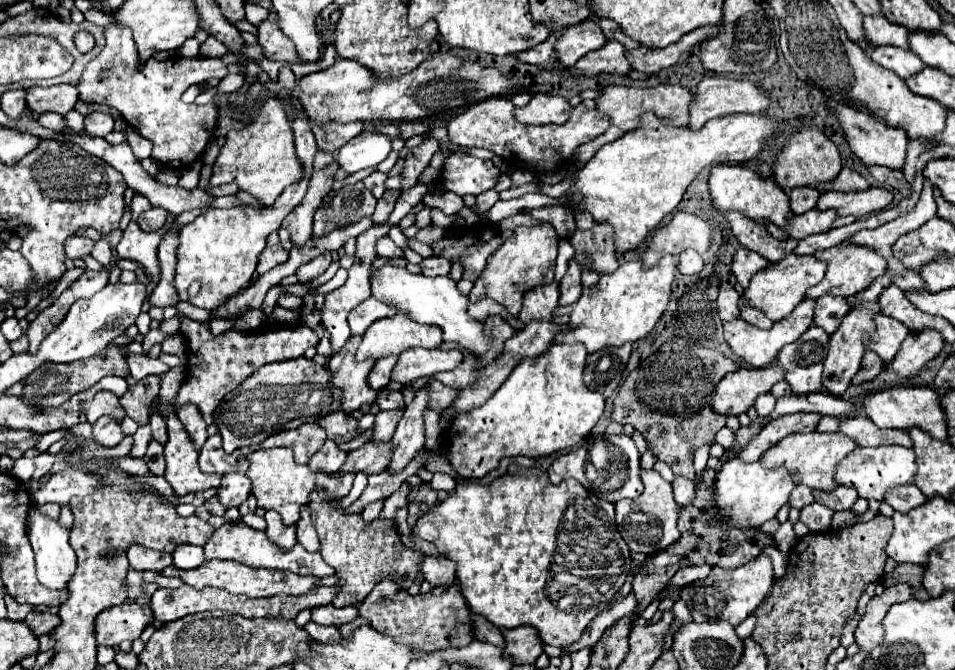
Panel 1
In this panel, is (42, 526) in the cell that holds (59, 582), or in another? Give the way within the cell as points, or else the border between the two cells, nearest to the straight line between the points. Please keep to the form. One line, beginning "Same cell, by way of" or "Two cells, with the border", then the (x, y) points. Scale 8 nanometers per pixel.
Same cell, by way of (53, 554)

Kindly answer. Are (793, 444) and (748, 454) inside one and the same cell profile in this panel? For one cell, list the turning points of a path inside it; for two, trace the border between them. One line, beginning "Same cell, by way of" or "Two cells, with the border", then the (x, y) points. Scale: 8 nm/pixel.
Two cells, with the border (760, 460), (766, 451), (769, 451), (788, 435), (816, 431)

